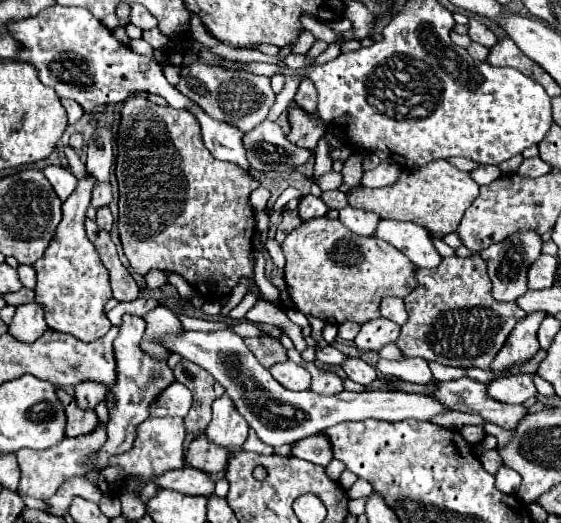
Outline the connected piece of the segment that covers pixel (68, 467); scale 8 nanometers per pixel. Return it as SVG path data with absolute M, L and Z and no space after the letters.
M106 398L102 403L96 405L96 413L100 417L100 427L94 431L94 433L88 433L88 435L82 435L82 437L64 437L58 445L50 447L50 449L44 449L44 451L30 451L30 449L20 449L16 455L18 455L18 465L20 465L20 483L18 483L18 493L20 495L30 495L30 497L36 497L36 499L48 499L52 497L58 487L74 477L74 475L80 475L86 471L86 459L90 459L106 441L106 431L104 431L104 425L108 421L108 408L106 406Z

